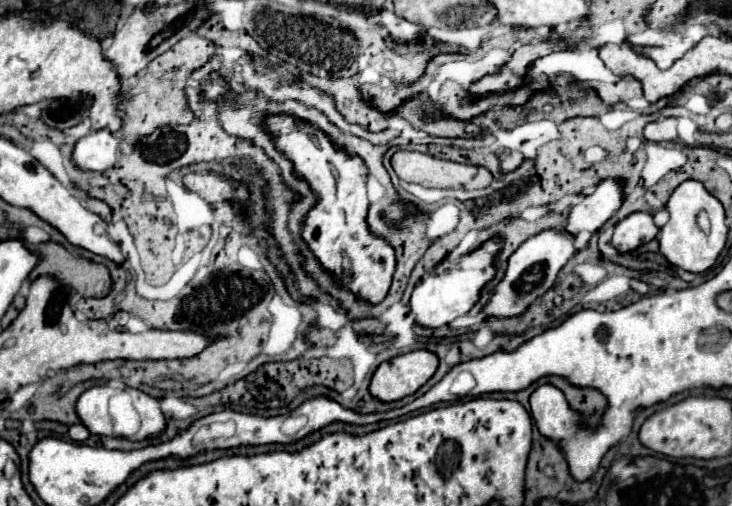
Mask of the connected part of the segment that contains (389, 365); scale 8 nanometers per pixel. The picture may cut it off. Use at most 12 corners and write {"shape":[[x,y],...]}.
{"shape":[[432,351],[384,361],[372,397],[398,401],[418,391],[438,369]]}

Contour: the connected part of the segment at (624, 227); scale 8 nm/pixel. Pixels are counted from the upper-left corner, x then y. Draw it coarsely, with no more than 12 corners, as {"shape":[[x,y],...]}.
{"shape":[[632,213],[612,235],[612,245],[632,251],[658,235],[650,213]]}

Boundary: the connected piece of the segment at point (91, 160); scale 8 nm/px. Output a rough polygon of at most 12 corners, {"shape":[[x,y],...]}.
{"shape":[[92,131],[76,143],[72,161],[106,171],[120,157],[122,137]]}

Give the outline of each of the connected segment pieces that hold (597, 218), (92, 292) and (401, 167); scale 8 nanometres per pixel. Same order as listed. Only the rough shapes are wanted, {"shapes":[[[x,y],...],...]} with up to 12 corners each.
{"shapes":[[[604,179],[570,211],[566,231],[596,233],[622,205],[624,181]],[[56,241],[28,245],[30,273],[52,275],[82,297],[104,297],[112,277],[102,263]],[[398,151],[392,167],[402,181],[440,189],[486,189],[484,167],[418,151]]]}

